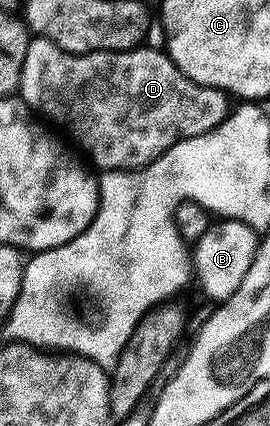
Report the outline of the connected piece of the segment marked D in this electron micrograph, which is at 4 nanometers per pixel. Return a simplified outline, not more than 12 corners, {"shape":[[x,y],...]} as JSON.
{"shape":[[31,37],[21,101],[99,171],[140,170],[232,110],[161,49]]}

